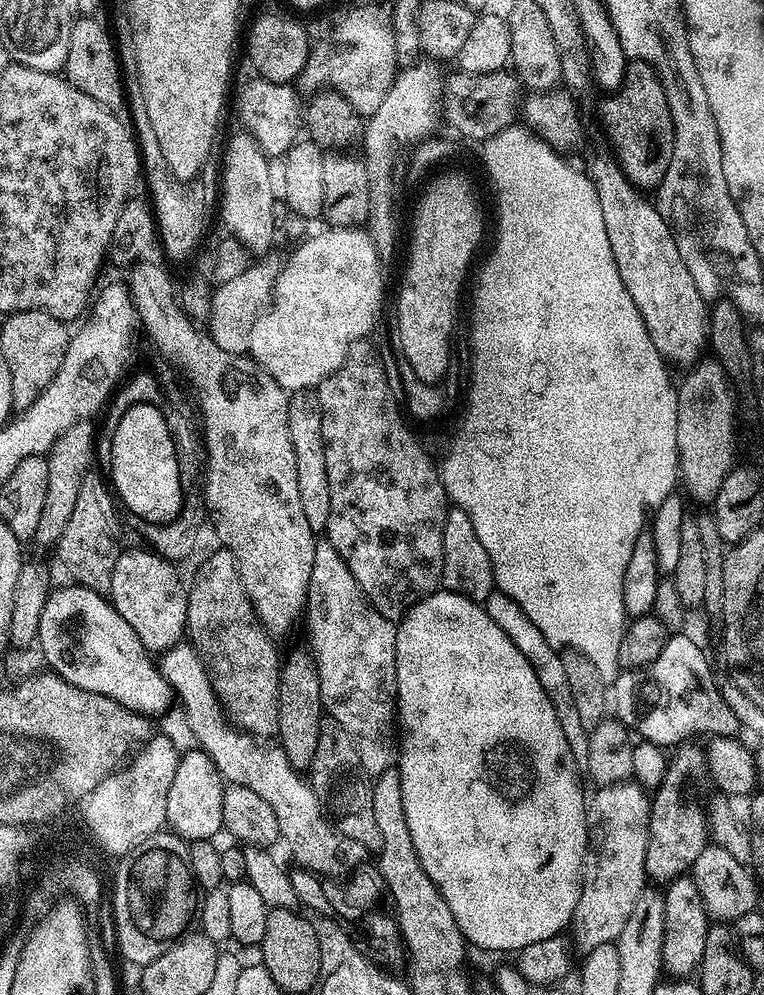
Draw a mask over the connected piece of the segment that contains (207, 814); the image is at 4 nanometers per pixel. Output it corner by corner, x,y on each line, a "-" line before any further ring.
202,750
184,752
178,762
178,770
174,770
174,782
170,782
170,794
166,794
166,824
175,835
185,842
194,840
212,840
221,835
224,823
222,822
222,798
226,781
220,775
218,766

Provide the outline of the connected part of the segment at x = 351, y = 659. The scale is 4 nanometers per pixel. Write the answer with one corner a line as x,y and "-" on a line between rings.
327,538
316,541
314,566
310,570
308,583
308,602
306,621
308,620
308,640
312,643
310,655
316,661
316,673
320,683
320,693
324,712
354,742
360,755
360,764
369,777
375,778
393,767
398,752
398,713
396,710
396,624
381,614
368,601
364,591
358,586
350,566
334,550

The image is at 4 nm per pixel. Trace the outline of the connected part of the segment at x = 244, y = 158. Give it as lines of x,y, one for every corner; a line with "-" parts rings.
240,130
237,131
237,136
232,136
228,140
228,149
224,152
224,177
220,180
220,216
224,219
224,224
229,228
231,235
235,237
235,239
239,240
241,244
244,245
245,248
248,249
249,253
252,254
264,254
269,251
268,248
272,244
272,235
277,235
278,232
278,216
276,220
276,200
278,204
278,196
272,193
272,172
268,169
268,164
270,164
269,157
265,156
263,152
260,151
260,143
252,136
249,136
247,132

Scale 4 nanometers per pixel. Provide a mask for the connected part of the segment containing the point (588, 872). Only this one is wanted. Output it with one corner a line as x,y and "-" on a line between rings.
625,782
623,784
606,784
595,789
596,793
591,793
590,799
587,801
588,810
588,854
584,861
584,871
582,873
582,883
580,885
580,897
578,898
578,906
572,915
572,923
570,925
570,933
572,932
572,940
570,944
573,949
578,950
577,953
583,954
590,950
595,950
597,946
610,944
616,941
622,934
622,926
626,926
626,918
630,918
630,913
634,911
634,902
638,902
638,898
644,893
646,887
646,877
644,874
644,863
646,862
646,846
648,845
648,827
650,826
650,810
652,809
652,801
649,793
641,788
635,782

